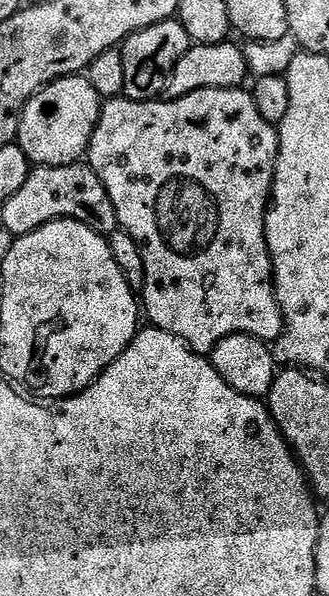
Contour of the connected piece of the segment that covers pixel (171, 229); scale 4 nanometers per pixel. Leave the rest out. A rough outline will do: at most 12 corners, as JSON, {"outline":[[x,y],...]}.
{"outline":[[248,89],[101,107],[87,155],[196,354],[276,343]]}

